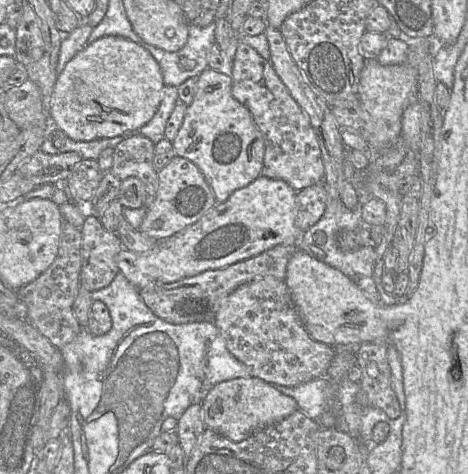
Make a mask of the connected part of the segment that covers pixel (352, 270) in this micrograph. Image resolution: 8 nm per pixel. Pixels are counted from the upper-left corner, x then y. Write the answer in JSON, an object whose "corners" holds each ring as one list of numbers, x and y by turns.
{"corners":[[338,235,336,241,325,242,324,248,307,248,308,254,312,257,338,269,349,277,357,287,373,302,380,303,380,292,373,278,373,268,376,259,376,253,372,246,367,245,354,251,345,252,338,246]]}

